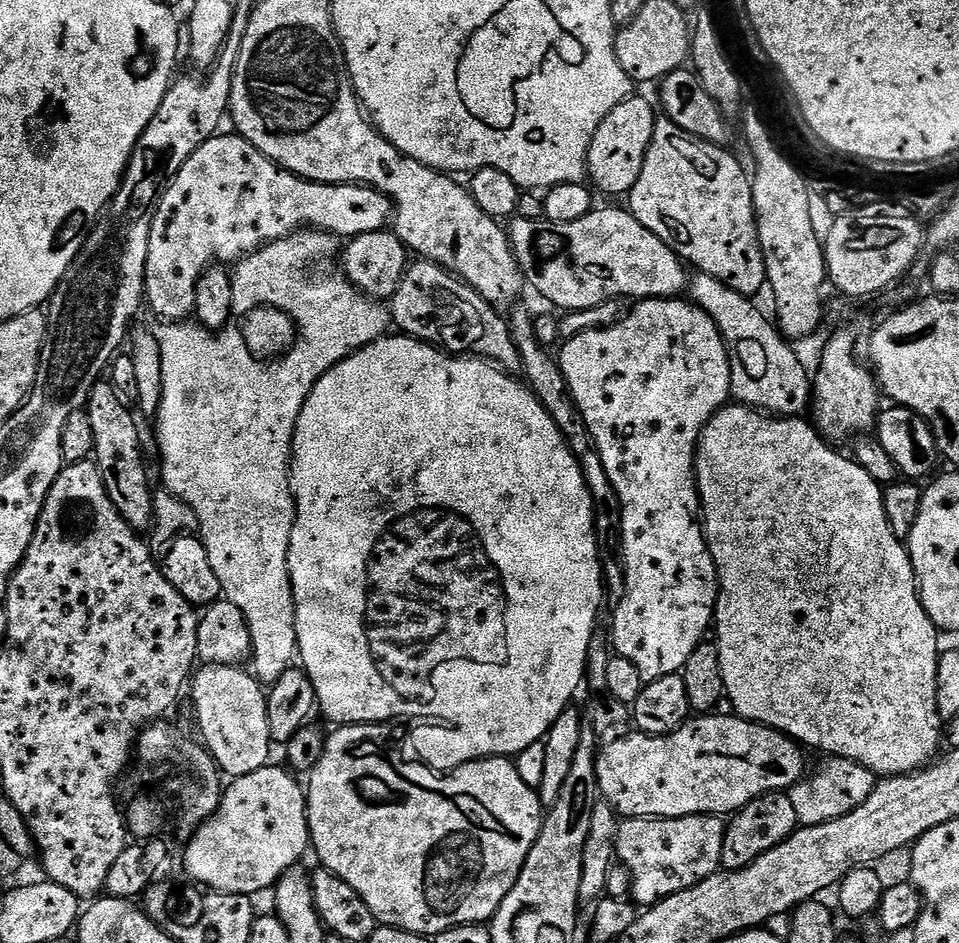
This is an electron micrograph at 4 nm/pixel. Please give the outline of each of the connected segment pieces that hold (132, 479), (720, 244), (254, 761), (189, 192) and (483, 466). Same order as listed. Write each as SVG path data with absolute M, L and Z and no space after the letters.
M97 382L93 388L90 390L90 398L88 399L88 403L86 405L86 411L88 413L88 417L90 418L90 426L94 430L94 463L96 469L100 471L102 474L102 482L106 486L106 494L110 494L110 502L114 502L114 510L118 510L118 514L122 514L122 518L129 524L131 528L137 530L148 530L151 529L152 526L152 498L154 495L154 488L151 488L148 485L148 468L144 465L144 452L140 449L140 428L136 425L137 417L134 415L132 417L132 412L130 409L124 405L124 400L122 397L116 393L116 388L112 384L104 384L105 382Z
M657 119L646 150L646 162L642 162L642 174L638 174L638 182L634 182L632 191L627 193L627 207L632 216L650 230L650 234L662 238L662 242L666 242L666 246L670 246L681 260L691 267L693 264L696 272L710 274L718 278L718 282L726 282L730 290L756 298L760 291L765 291L768 278L756 229L752 182L749 173L744 173L743 166L728 150L727 147L699 140L670 119Z
M209 664L191 677L190 692L191 688L196 724L200 727L199 739L216 760L221 773L235 778L254 774L254 770L265 767L274 743L267 721L268 697L255 675L240 666L231 668Z
M217 134L208 139L205 144L198 146L198 150L194 150L194 154L190 154L190 158L182 166L182 170L178 170L178 174L173 178L168 189L164 191L164 196L160 199L158 210L154 214L154 222L150 226L150 242L148 243L148 253L146 254L146 266L144 267L144 300L152 307L152 312L164 322L184 322L195 313L196 306L194 296L196 287L200 281L200 275L208 268L216 265L232 266L237 262L246 259L251 252L256 252L263 248L266 244L272 244L275 240L281 240L287 236L293 236L294 233L301 230L315 230L318 232L329 232L331 236L337 238L351 238L361 236L362 234L370 234L371 232L385 231L393 223L394 209L392 200L384 192L379 192L376 188L367 188L365 184L315 184L312 180L303 180L302 177L294 175L275 164L270 158L266 158L266 154L262 154L239 134L231 134L232 136L223 136Z
M385 334L379 340L370 342L365 348L359 348L354 354L347 356L342 362L335 364L329 372L322 374L318 382L310 390L306 402L302 406L302 414L298 414L298 422L292 439L292 497L296 503L296 517L290 534L290 550L288 551L288 573L292 583L292 593L296 603L296 647L298 660L304 672L307 673L313 689L316 692L315 703L318 712L332 723L332 726L345 724L383 724L396 722L399 716L408 720L429 720L433 728L424 728L412 744L416 747L415 755L429 768L436 769L441 774L451 773L452 769L462 766L471 760L482 760L485 756L503 756L514 758L526 746L541 743L547 736L550 726L573 703L576 691L585 683L587 670L587 650L590 648L591 636L598 631L596 619L600 616L601 606L605 603L606 593L603 566L599 560L599 546L596 541L595 503L587 488L586 478L580 463L563 436L562 430L554 424L554 419L543 408L542 402L523 379L509 374L495 364L481 360L471 354L449 354L435 344L425 344L413 336L403 334Z

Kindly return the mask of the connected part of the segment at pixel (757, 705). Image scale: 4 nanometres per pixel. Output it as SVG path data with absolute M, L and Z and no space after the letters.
M739 402L729 403L713 414L710 422L702 430L700 442L696 445L696 488L700 492L700 510L702 513L702 527L704 538L708 542L708 549L714 558L716 567L716 583L718 591L716 593L716 611L714 613L714 643L720 655L720 665L722 666L722 682L724 683L724 696L732 703L731 711L744 720L752 720L756 724L764 724L768 728L773 728L786 736L791 736L797 744L805 749L821 748L828 752L829 757L858 762L858 766L866 766L878 778L885 776L905 776L908 772L914 772L918 768L925 767L937 759L938 753L942 748L942 721L938 710L938 698L936 697L936 679L938 678L938 662L942 655L940 648L941 633L936 624L928 617L926 610L920 601L920 589L916 586L916 575L912 560L908 556L908 549L905 541L894 534L890 526L890 518L886 518L886 506L884 505L884 488L862 466L857 464L851 455L843 456L840 452L835 452L833 445L820 435L819 431L807 419L804 418L781 418L771 414L765 414L757 409L749 408Z

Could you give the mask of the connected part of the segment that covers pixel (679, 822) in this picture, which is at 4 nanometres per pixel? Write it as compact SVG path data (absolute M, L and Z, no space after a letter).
M679 816L678 818L628 818L623 821L616 839L615 859L624 863L632 875L631 899L640 906L651 906L659 900L678 894L683 888L693 888L698 882L721 871L722 842L726 824L719 816Z

